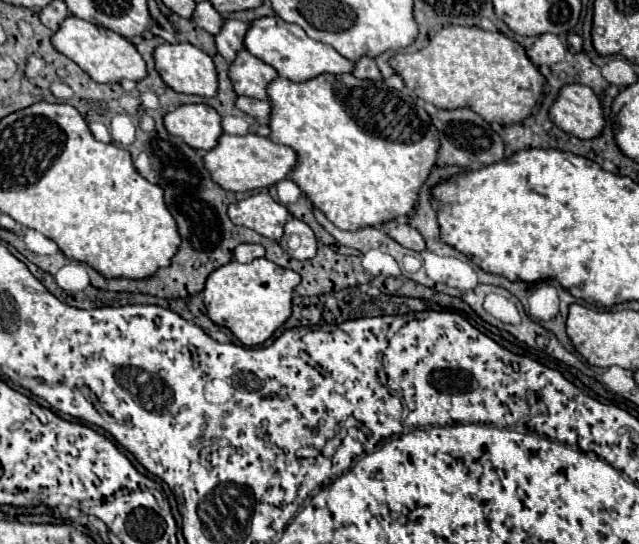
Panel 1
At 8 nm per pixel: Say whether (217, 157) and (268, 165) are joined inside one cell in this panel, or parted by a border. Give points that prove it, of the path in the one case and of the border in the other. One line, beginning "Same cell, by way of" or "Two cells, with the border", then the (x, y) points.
Same cell, by way of (250, 159), (267, 165)

